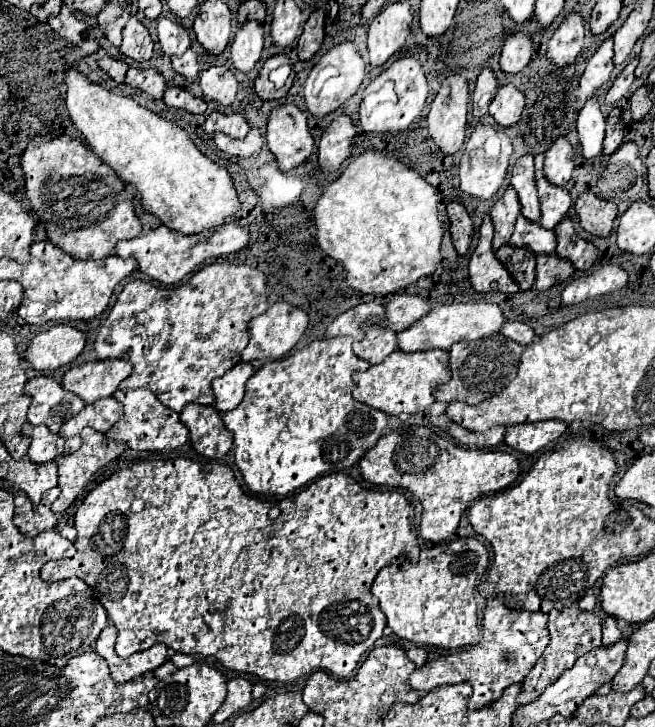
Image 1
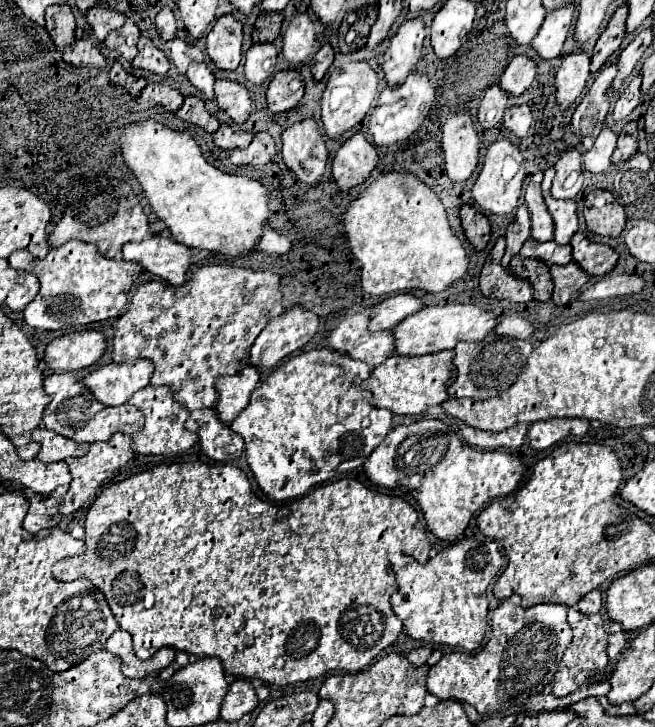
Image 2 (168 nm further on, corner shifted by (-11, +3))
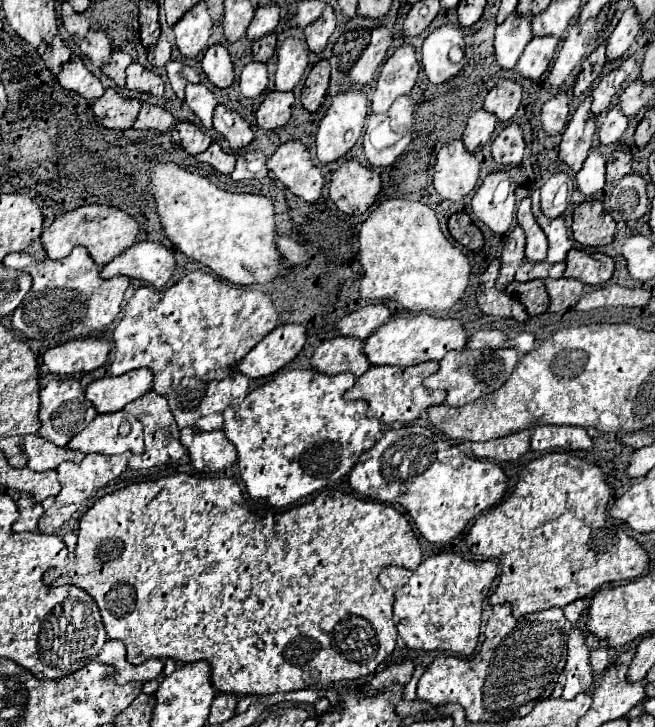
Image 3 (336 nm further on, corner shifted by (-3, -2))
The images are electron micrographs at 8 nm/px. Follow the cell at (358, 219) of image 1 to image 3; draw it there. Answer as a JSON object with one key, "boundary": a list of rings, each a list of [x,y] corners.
{"boundary":[[[384,198],[376,202],[370,216],[358,228],[358,260],[364,268],[364,276],[360,280],[360,296],[366,300],[396,300],[402,308],[412,312],[442,312],[448,310],[466,290],[470,278],[470,262],[462,254],[456,242],[448,240],[436,218],[436,212],[420,200],[404,200],[404,198]]]}

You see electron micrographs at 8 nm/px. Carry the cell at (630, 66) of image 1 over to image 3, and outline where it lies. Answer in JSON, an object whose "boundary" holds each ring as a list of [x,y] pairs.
{"boundary":[[[614,104],[608,110],[608,114],[606,114],[606,118],[604,118],[604,122],[602,122],[600,130],[598,130],[600,144],[608,146],[608,144],[620,140],[620,136],[624,134],[626,128],[628,128],[628,116],[624,116],[624,112],[620,112],[620,106]]]}

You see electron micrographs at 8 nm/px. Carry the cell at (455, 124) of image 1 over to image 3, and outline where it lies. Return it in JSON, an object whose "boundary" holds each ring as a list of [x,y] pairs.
{"boundary":[[[452,140],[436,154],[434,188],[442,198],[458,202],[472,192],[478,182],[478,172],[476,156],[464,148],[462,140]]]}

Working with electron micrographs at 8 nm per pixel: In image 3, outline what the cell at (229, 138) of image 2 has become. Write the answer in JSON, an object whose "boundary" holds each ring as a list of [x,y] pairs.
{"boundary":[[[212,142],[206,152],[202,152],[202,154],[196,156],[196,160],[210,164],[214,170],[218,170],[222,174],[230,174],[232,168],[234,168],[236,156],[232,152],[226,152],[220,142]]]}

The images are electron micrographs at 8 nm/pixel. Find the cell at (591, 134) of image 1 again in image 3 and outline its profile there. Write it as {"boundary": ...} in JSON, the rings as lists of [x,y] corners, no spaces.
{"boundary":[[[592,150],[584,162],[584,166],[580,168],[580,172],[576,174],[576,182],[578,182],[578,190],[584,192],[586,196],[594,196],[600,194],[604,190],[604,164],[606,158],[600,154],[600,150]]]}

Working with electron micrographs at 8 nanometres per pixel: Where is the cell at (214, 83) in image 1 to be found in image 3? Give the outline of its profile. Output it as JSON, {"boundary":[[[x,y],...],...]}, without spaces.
{"boundary":[[[224,104],[216,106],[214,128],[228,140],[230,148],[234,148],[234,150],[246,146],[254,138],[252,130],[250,130],[250,124],[244,122],[238,112],[228,110]]]}

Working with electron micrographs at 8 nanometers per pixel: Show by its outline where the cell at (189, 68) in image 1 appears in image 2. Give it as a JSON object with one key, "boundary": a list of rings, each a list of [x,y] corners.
{"boundary":[[[194,63],[192,67],[188,67],[188,79],[206,99],[216,99],[214,97],[214,81],[216,79],[210,73],[210,69],[206,67],[206,63]]]}

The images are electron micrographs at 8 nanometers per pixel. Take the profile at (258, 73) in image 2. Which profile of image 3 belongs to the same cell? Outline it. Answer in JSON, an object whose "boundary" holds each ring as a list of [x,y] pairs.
{"boundary":[[[250,62],[242,68],[240,74],[240,90],[246,98],[256,98],[266,90],[268,70],[264,62]]]}

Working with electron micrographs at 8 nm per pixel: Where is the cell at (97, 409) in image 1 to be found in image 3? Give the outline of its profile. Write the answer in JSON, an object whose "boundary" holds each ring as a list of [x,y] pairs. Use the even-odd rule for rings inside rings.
{"boundary":[[[112,412],[112,414],[98,414],[92,424],[88,424],[80,434],[76,434],[68,442],[70,450],[80,450],[84,454],[100,452],[100,454],[122,454],[126,450],[144,452],[142,440],[142,424],[128,412]],[[122,422],[130,422],[132,430],[128,436],[118,434],[118,426]]]}

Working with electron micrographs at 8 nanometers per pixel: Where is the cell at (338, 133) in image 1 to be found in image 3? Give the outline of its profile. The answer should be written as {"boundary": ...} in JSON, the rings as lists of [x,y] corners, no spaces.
{"boundary":[[[350,158],[332,172],[330,200],[344,214],[364,214],[376,202],[380,188],[380,174]]]}

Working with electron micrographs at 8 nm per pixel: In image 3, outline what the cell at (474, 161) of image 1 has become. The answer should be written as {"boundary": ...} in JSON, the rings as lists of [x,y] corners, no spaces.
{"boundary":[[[504,170],[490,172],[472,196],[472,212],[494,234],[506,234],[514,218],[516,184]]]}

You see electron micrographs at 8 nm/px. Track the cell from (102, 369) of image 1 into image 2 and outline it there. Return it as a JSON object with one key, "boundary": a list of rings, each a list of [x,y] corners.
{"boundary":[[[146,359],[134,363],[110,363],[92,371],[84,385],[104,405],[122,405],[152,379],[154,367]]]}

